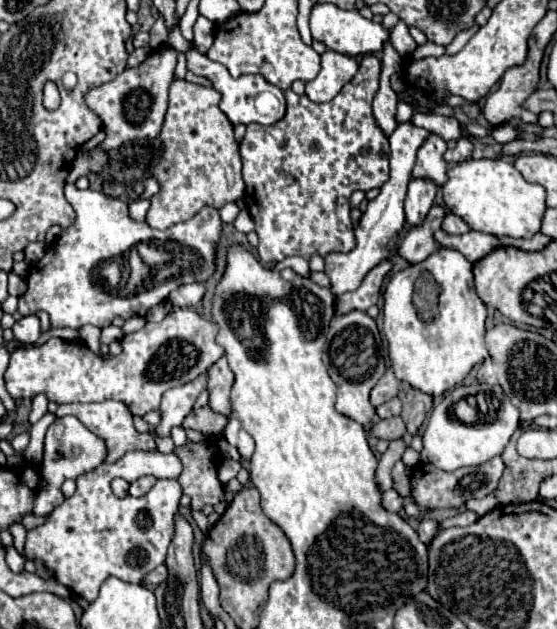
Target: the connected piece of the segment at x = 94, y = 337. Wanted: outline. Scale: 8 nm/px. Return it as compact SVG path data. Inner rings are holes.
M92 325L83 326L78 330L80 337L95 354L105 356L100 351L101 329Z

